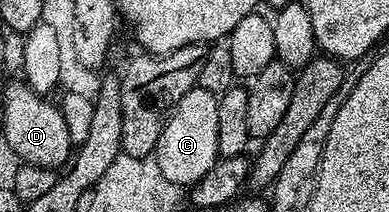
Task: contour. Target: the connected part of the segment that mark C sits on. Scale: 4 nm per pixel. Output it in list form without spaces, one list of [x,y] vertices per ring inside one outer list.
[[[198,87],[185,91],[181,99],[167,114],[167,121],[163,124],[161,139],[157,139],[157,147],[153,154],[153,161],[160,168],[160,174],[165,175],[172,183],[182,187],[190,187],[213,167],[213,163],[220,158],[217,147],[217,107],[219,106],[218,96]]]

